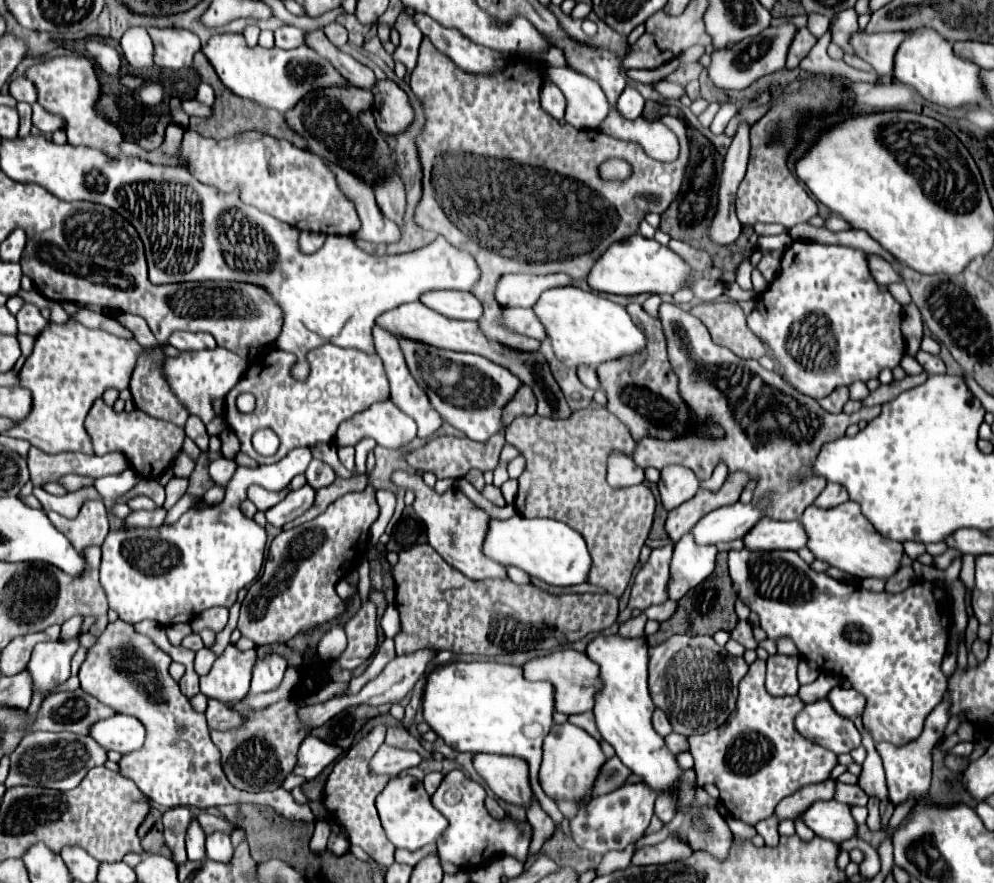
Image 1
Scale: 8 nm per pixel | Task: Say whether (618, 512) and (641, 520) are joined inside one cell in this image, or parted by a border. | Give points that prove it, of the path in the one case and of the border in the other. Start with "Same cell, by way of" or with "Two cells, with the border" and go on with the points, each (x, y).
Same cell, by way of (634, 511)

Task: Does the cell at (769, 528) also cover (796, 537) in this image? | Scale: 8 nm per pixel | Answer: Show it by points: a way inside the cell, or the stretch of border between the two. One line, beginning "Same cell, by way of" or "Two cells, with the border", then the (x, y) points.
Same cell, by way of (784, 528)

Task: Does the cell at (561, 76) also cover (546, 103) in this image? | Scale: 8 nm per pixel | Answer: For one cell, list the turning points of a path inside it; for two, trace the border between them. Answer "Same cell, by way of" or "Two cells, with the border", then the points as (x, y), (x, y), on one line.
Two cells, with the border (544, 82), (554, 83), (563, 92), (563, 95), (567, 100), (567, 110), (564, 119)

